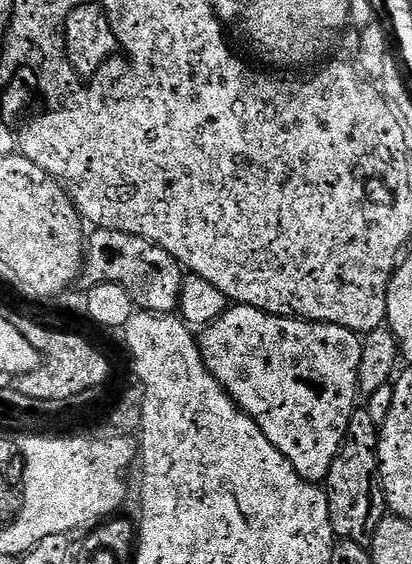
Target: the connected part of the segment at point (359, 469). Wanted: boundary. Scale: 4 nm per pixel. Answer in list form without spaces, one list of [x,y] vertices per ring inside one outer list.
[[[355,408],[349,416],[345,433],[341,436],[338,453],[333,457],[324,478],[324,492],[328,503],[328,523],[333,534],[354,541],[367,523],[370,505],[364,500],[366,487],[377,472],[376,441],[377,424],[373,423],[373,414],[367,408]]]

